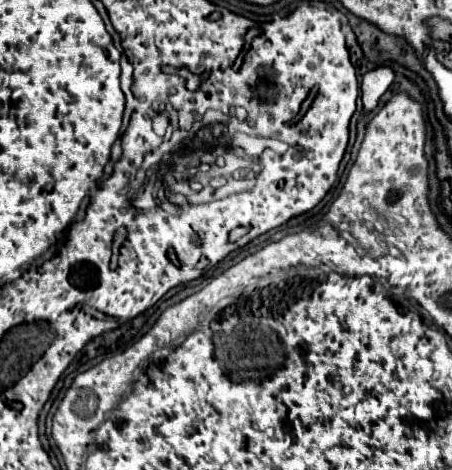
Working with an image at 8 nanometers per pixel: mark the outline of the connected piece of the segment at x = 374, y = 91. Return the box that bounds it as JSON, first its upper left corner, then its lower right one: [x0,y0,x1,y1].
[361,66,393,114]

